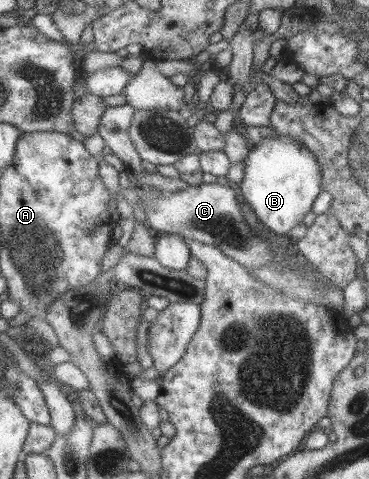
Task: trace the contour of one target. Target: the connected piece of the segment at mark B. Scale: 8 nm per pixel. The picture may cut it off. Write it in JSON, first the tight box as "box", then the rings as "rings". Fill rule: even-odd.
{"box":[240,137,322,235],"rings":[[[289,137],[263,139],[243,159],[243,169],[240,195],[272,235],[288,235],[290,229],[311,211],[316,194],[321,192],[322,178],[315,156]]]}

